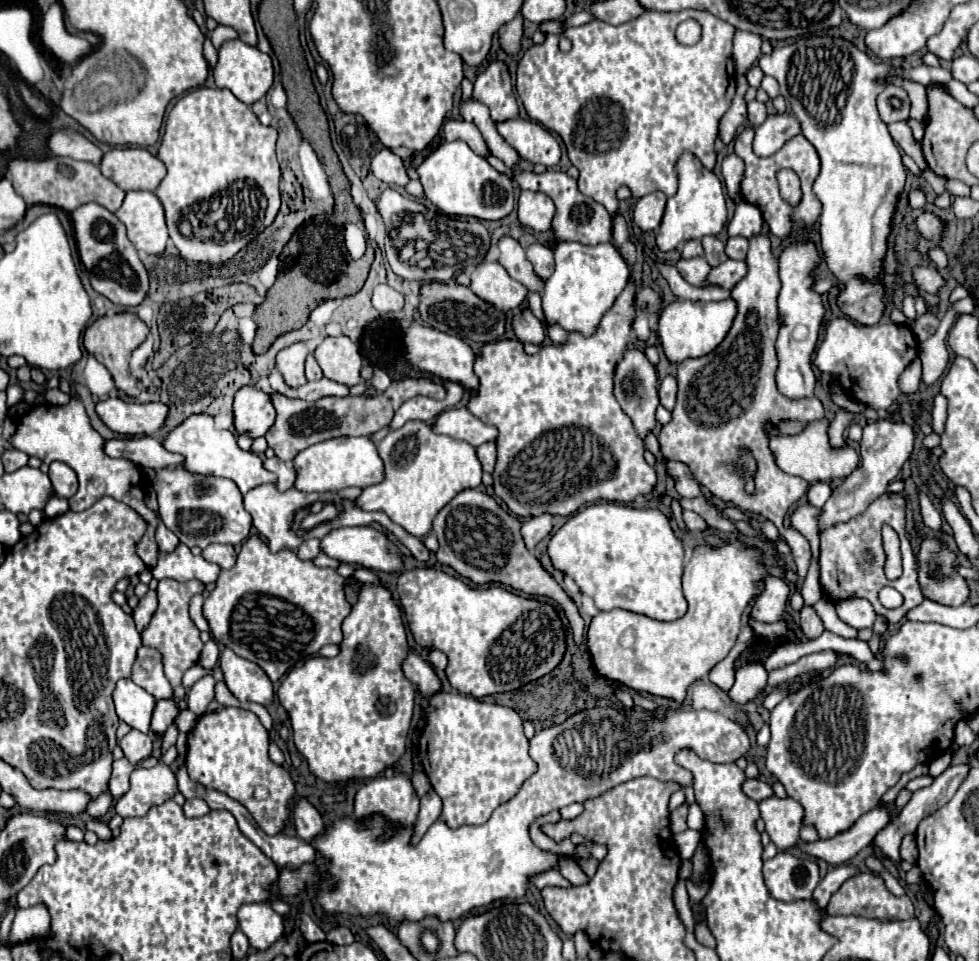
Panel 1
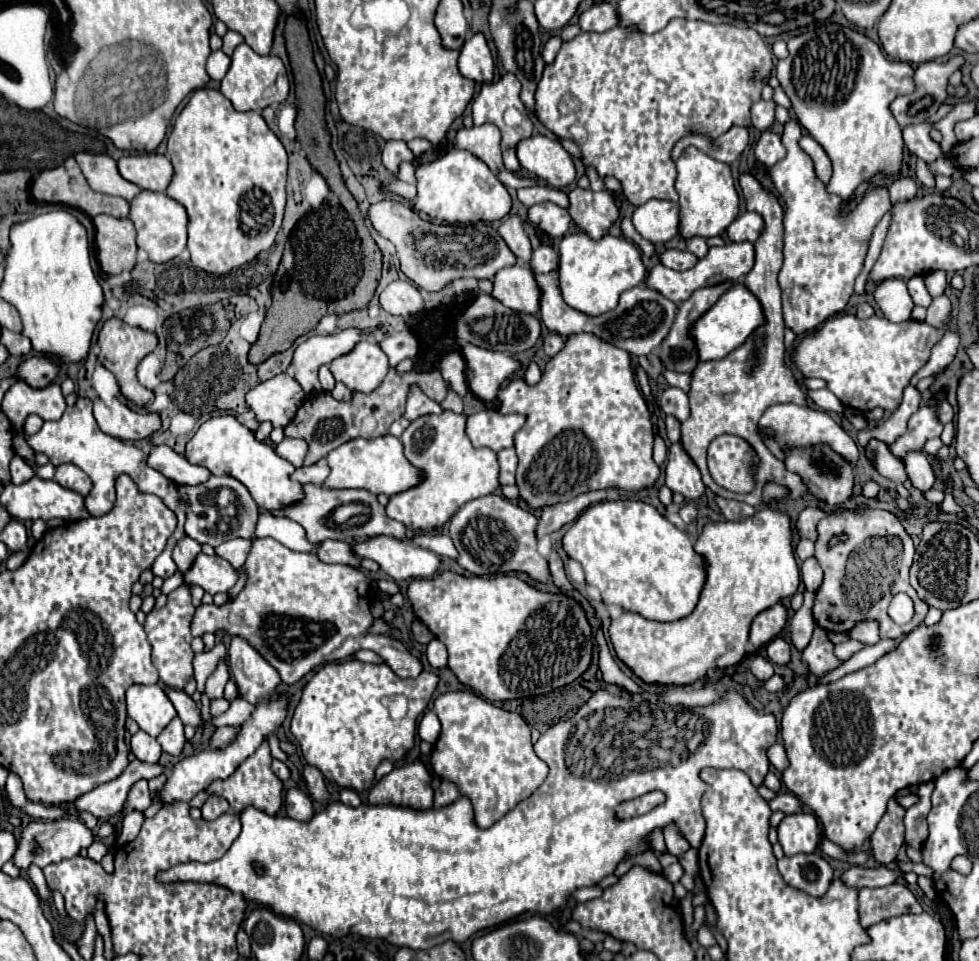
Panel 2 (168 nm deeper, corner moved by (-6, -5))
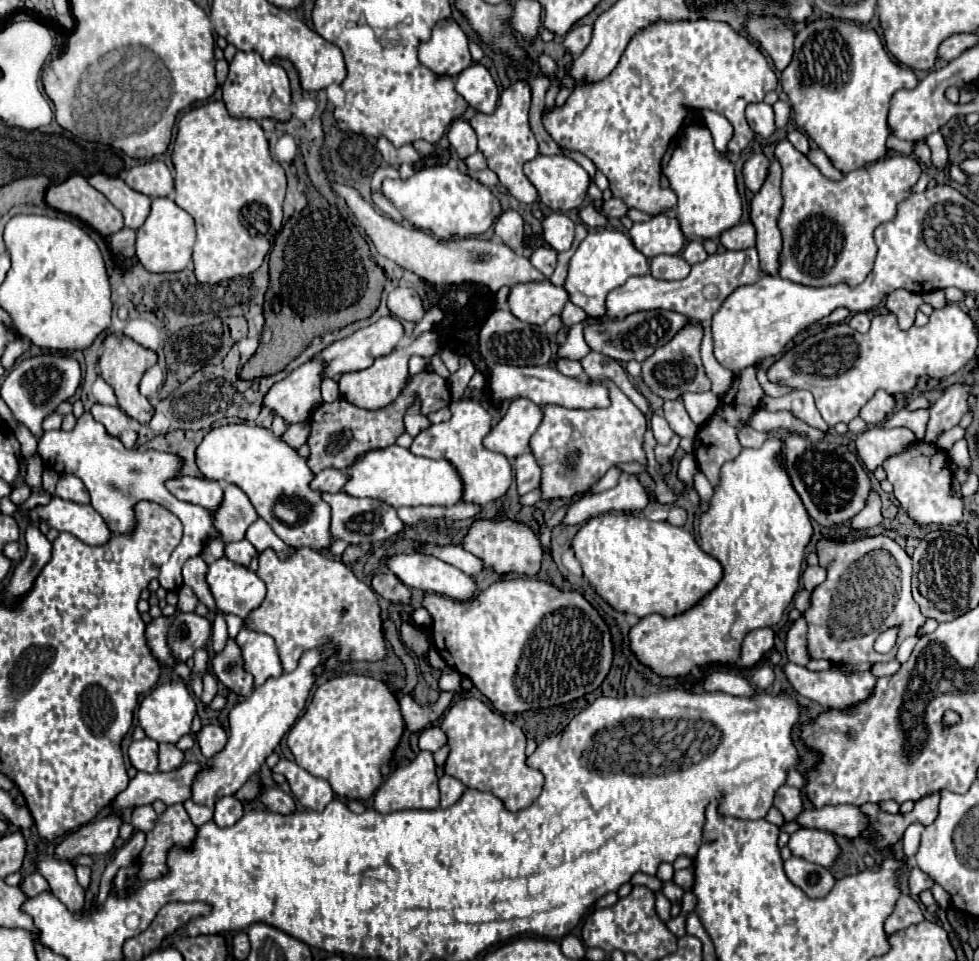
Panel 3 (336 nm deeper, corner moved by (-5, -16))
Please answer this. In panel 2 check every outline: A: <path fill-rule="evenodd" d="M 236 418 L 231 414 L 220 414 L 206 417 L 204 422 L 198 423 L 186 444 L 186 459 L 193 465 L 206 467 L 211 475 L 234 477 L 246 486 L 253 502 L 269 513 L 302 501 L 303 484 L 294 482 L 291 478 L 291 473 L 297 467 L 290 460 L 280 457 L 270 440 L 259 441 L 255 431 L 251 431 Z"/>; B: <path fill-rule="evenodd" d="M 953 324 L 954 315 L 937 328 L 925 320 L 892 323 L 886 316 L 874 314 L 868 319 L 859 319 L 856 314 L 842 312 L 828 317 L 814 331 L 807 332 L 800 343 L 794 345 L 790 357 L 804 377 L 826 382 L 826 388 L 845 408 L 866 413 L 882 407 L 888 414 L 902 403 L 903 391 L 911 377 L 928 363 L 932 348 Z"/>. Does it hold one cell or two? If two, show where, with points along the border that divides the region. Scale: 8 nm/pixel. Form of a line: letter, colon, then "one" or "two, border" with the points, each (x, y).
A: one
B: one

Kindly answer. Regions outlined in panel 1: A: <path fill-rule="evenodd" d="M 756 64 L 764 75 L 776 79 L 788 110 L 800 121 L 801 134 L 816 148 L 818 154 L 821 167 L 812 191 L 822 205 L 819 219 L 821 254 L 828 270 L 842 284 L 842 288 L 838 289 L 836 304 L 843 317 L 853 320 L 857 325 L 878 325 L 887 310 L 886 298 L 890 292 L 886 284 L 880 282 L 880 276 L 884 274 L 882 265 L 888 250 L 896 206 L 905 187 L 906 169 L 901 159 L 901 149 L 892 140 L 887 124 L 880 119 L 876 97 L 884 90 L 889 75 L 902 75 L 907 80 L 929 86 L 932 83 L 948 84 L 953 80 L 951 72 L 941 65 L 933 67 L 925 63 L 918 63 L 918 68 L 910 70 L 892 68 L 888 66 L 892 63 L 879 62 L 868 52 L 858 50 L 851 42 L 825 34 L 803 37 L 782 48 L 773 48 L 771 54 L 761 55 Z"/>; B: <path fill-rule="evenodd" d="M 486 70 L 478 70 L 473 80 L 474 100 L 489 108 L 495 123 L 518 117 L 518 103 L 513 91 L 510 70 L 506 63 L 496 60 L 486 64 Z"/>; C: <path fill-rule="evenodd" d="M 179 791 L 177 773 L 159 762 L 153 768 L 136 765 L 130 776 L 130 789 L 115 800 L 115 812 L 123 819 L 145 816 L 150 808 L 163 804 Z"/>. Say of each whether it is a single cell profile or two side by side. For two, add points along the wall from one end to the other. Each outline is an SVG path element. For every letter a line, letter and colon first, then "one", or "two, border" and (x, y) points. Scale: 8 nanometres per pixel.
A: one
B: one
C: one

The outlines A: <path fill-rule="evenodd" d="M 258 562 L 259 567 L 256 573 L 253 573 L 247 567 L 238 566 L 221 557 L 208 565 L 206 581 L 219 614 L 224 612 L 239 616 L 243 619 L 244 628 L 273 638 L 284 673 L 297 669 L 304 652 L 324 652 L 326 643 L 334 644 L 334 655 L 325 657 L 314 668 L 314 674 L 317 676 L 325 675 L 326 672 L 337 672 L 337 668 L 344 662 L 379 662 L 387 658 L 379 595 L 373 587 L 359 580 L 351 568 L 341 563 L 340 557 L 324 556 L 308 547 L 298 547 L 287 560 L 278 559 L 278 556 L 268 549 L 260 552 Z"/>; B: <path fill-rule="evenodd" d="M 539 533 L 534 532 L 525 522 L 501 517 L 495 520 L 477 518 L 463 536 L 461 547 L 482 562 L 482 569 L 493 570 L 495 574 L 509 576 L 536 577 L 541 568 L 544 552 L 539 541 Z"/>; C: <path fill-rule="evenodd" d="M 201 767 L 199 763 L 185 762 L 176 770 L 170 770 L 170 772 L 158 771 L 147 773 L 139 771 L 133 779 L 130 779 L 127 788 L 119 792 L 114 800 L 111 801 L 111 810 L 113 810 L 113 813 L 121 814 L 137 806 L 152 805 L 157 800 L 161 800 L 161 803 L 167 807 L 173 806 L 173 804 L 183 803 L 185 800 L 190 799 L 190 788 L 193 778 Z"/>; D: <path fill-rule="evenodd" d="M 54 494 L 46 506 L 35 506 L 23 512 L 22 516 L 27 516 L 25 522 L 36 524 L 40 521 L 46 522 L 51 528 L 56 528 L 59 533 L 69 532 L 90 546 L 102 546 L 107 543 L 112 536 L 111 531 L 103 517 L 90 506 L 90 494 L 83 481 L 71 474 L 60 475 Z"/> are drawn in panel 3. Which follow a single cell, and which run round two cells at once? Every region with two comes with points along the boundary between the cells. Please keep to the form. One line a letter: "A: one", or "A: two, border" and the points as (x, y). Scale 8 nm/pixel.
A: two, border (256, 572), (256, 576), (265, 586), (265, 595), (244, 619)
B: one
C: one
D: two, border (55, 495), (78, 503), (89, 504)

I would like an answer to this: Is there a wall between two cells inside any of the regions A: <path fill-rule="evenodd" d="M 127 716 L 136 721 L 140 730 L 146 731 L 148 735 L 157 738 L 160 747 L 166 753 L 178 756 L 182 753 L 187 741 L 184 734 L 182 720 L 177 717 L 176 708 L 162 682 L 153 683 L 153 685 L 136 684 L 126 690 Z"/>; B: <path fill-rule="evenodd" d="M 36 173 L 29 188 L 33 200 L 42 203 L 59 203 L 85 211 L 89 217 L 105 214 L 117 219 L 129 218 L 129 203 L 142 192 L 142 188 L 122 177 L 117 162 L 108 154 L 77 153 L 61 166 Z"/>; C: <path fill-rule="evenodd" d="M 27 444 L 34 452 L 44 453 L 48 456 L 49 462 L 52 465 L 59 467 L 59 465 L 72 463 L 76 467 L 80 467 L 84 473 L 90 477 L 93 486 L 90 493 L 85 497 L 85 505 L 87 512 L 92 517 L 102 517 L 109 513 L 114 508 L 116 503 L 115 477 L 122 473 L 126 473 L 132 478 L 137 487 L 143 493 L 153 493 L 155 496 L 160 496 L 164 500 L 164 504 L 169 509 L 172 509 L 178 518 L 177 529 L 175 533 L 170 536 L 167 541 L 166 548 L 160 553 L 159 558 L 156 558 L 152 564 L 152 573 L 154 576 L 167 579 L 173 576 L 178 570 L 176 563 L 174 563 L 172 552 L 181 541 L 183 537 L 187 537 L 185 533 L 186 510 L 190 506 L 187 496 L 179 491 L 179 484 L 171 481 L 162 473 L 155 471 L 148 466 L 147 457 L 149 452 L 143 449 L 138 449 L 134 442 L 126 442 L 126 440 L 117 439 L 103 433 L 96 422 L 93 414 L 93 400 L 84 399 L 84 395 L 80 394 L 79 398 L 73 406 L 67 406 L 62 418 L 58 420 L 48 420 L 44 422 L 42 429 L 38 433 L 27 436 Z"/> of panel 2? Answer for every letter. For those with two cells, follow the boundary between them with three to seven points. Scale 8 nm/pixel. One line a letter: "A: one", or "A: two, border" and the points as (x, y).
A: two, border (176, 715), (157, 735), (157, 738)
B: two, border (74, 158), (87, 184), (92, 189), (120, 196), (128, 204)
C: one

